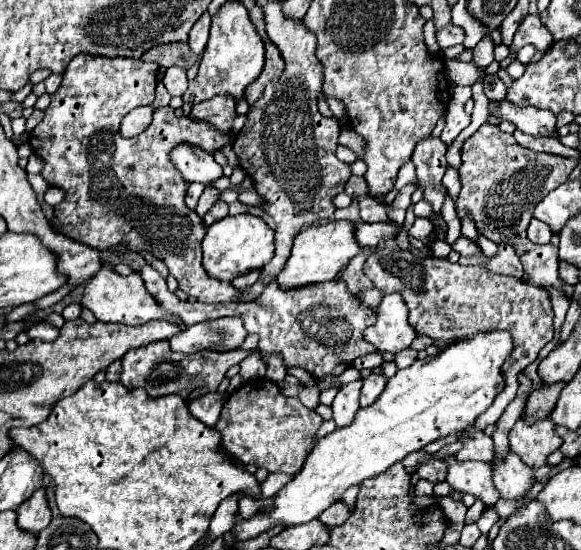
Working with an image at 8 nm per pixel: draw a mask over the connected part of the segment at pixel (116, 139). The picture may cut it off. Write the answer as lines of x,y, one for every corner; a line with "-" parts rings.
78,55
66,67
62,85
52,95
52,103
44,111
42,123
38,123
36,129
30,133
30,147
44,161
42,177
50,187
60,187
66,193
64,201
54,207
52,229
74,239
76,243
84,243
100,251
114,249
118,243
128,243
130,251
152,251
158,259
166,263
170,275
178,281
178,287
196,301
244,301
242,291
232,287
232,283
212,279
202,269
200,241
206,233
206,227
202,225
202,219
186,207
184,195
188,183
170,161
170,151
180,143
200,147
202,151
214,155
218,149
230,145
232,133
222,133
210,123
198,121
194,117
176,117
174,109
164,107
154,109
152,123
144,133
132,139
124,139
120,135
120,121
126,113
142,105
152,105
158,83
156,73
156,63
122,57
90,59
88,55

